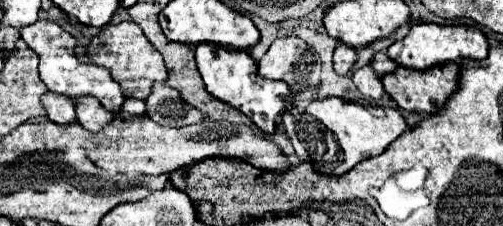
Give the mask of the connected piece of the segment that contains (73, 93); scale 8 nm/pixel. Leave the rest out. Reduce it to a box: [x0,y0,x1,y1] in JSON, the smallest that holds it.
[21,19,125,113]

